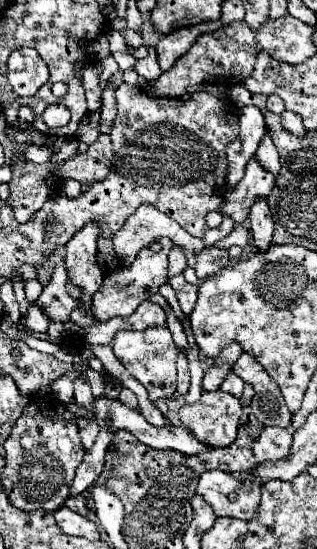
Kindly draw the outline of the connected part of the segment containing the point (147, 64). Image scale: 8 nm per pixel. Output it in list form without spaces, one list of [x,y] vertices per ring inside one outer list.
[[[153,47],[149,49],[149,55],[147,55],[145,59],[139,59],[133,69],[135,69],[141,77],[145,77],[149,83],[155,81],[155,79],[163,73],[161,67],[159,67],[159,61],[157,61],[157,57],[155,57],[155,49],[153,49]]]

